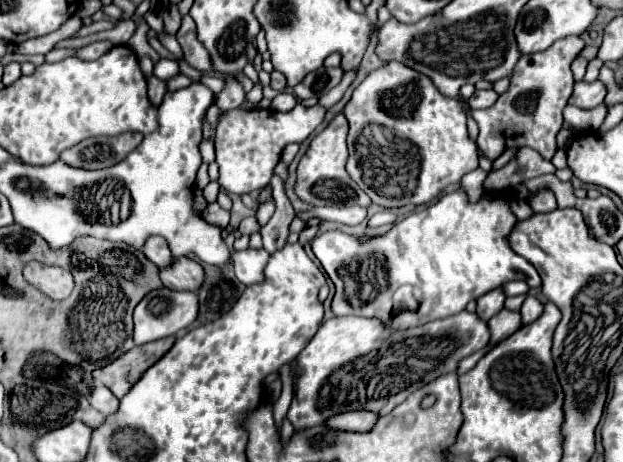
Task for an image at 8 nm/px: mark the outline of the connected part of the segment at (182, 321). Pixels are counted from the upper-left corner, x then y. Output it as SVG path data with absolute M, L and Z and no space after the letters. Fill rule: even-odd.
M162 288L158 292L150 292L134 310L134 342L136 346L162 340L166 336L174 336L178 330L188 328L198 318L198 296L194 292L174 292Z

